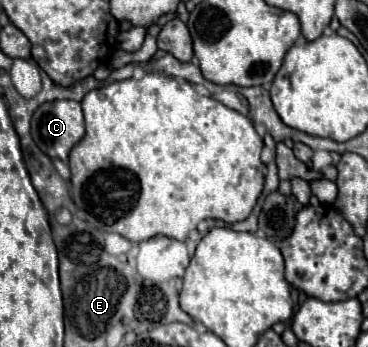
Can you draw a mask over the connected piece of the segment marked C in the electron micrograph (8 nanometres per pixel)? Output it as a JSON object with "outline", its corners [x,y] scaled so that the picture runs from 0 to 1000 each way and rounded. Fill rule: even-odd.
{"outline":[[[207,291],[114,297],[87,331],[87,401],[136,458],[185,470],[185,441],[223,395],[228,337]]]}

